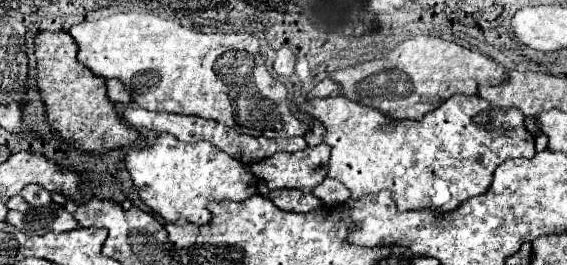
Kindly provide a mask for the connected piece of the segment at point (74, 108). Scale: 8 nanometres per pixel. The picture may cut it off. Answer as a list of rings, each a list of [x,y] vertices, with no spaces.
[[[39,32],[35,38],[37,86],[47,106],[49,124],[59,130],[61,138],[75,148],[107,152],[127,144],[139,144],[141,136],[119,120],[113,102],[105,94],[105,80],[93,76],[77,62],[77,44],[67,32]]]

